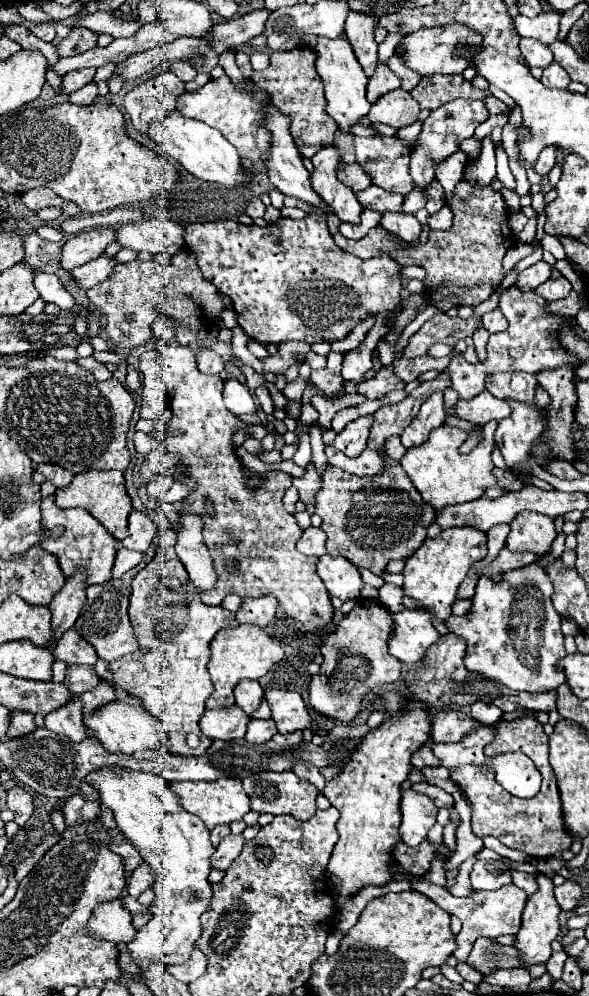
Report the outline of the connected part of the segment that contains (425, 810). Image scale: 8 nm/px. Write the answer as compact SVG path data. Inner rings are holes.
M405 790L401 798L401 816L403 816L403 822L399 826L401 840L407 846L415 848L427 838L429 828L437 822L435 820L437 806L427 796L417 794L413 790Z

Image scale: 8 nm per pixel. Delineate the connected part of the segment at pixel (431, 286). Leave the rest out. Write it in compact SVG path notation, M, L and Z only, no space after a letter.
M459 182L455 196L451 202L447 202L453 210L453 226L445 232L429 232L427 244L405 244L401 248L399 244L391 242L387 232L377 226L373 228L365 238L359 242L351 242L349 238L343 238L343 234L335 234L333 240L339 248L345 252L359 256L359 258L371 258L379 250L389 252L401 266L423 266L427 270L425 286L431 304L435 304L441 312L453 308L453 306L477 306L479 302L487 300L489 294L495 288L495 282L503 278L503 266L501 260L509 248L517 244L515 234L511 232L507 224L507 210L503 196L495 192L491 186L487 188L473 188L467 182Z

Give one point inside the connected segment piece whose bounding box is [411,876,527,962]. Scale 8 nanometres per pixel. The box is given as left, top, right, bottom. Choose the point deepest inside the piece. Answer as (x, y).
(491, 914)

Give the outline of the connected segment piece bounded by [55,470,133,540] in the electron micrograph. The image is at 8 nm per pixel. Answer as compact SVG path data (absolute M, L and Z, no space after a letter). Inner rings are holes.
M103 470L103 472L83 472L73 478L73 482L65 488L59 488L55 494L55 504L59 508L79 506L85 508L91 516L95 516L117 540L123 540L127 536L127 516L131 512L131 500L125 492L125 480L123 472L119 470Z

